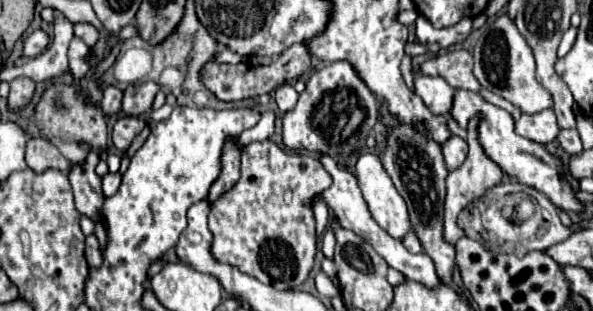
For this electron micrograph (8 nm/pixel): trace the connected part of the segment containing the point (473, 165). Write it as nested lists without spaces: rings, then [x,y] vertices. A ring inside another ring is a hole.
[[[472,118],[472,122],[468,122],[468,158],[448,174],[446,178],[446,186],[448,186],[448,194],[446,194],[446,212],[444,212],[444,236],[448,242],[456,242],[458,238],[464,236],[464,232],[456,226],[456,218],[460,214],[460,210],[472,202],[474,198],[482,196],[484,190],[496,186],[502,180],[502,170],[500,166],[496,166],[496,162],[492,162],[486,154],[484,148],[478,142],[478,134],[476,134],[476,122],[480,122],[480,118]]]

